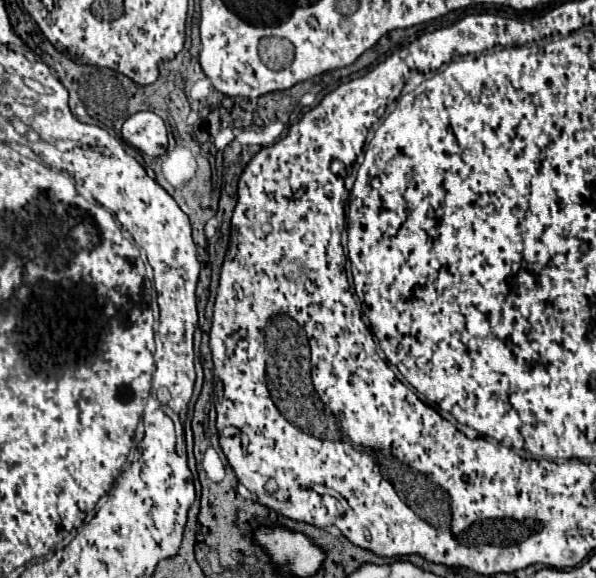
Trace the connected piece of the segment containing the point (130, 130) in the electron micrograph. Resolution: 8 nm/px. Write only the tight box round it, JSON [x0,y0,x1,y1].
[121,112,167,156]

